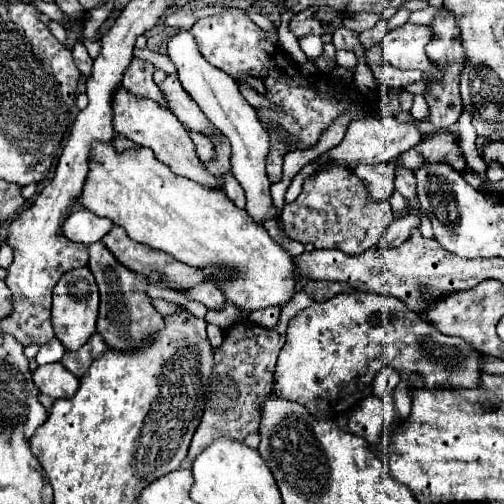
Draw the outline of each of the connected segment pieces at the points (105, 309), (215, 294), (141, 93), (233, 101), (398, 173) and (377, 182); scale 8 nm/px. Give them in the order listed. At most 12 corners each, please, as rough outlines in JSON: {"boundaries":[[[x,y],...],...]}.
{"boundaries":[[[101,241],[89,269],[101,293],[97,331],[127,349],[161,329],[145,277]],[[211,281],[199,283],[181,293],[221,311],[221,291]],[[133,59],[123,77],[123,89],[135,97],[153,99],[169,109],[155,67]],[[179,29],[167,55],[179,81],[231,143],[247,213],[275,217],[269,133],[237,81]],[[395,167],[395,189],[411,201],[415,177],[407,167]],[[391,163],[357,165],[373,199],[393,193]]]}

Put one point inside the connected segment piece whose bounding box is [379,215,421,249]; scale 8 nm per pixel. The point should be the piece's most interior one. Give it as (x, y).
(399, 231)

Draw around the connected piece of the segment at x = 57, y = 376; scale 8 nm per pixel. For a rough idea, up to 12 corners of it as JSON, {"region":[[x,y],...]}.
{"region":[[61,363],[39,365],[33,381],[41,393],[67,399],[79,379]]}

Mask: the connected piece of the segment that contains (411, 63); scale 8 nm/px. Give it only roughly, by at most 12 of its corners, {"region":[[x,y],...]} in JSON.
{"region":[[405,23],[383,39],[385,63],[437,75],[427,25]]}

